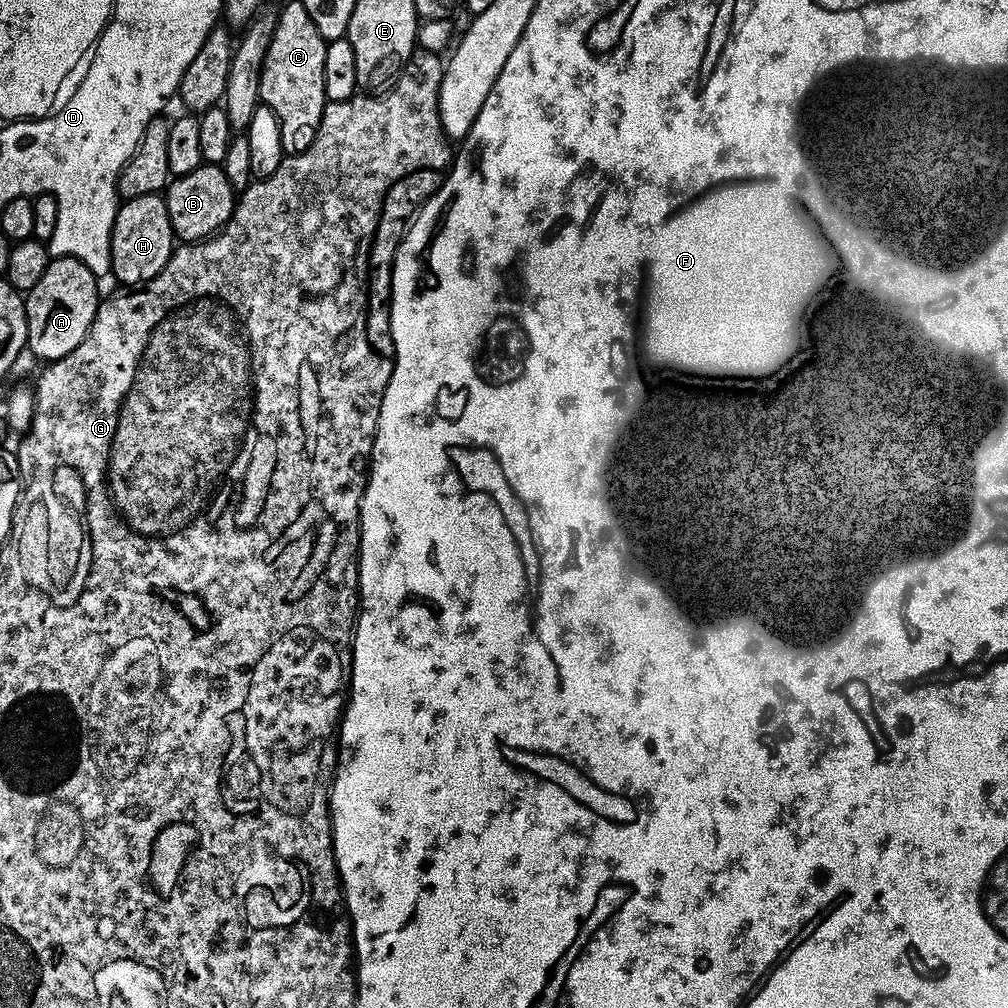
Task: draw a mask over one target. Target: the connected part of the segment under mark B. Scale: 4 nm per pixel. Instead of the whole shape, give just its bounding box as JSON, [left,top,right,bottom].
[163,164,237,242]

